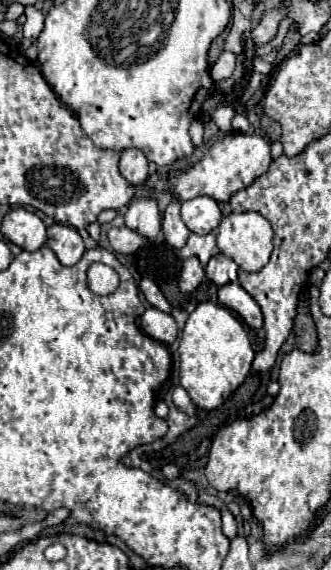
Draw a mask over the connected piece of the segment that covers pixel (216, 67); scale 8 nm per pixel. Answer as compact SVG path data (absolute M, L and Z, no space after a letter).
M223 52L223 54L219 56L219 60L213 64L211 76L213 76L213 80L219 84L219 82L231 78L231 76L233 76L233 70L235 70L235 54L233 54L233 52Z

